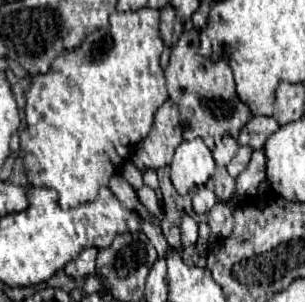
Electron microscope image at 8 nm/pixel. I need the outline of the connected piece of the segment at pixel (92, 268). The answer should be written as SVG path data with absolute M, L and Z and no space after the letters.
M96 248L82 250L78 258L74 258L72 262L66 264L66 268L64 268L66 276L70 276L74 280L80 280L80 278L86 278L86 276L94 274L96 272L96 254L98 254Z

